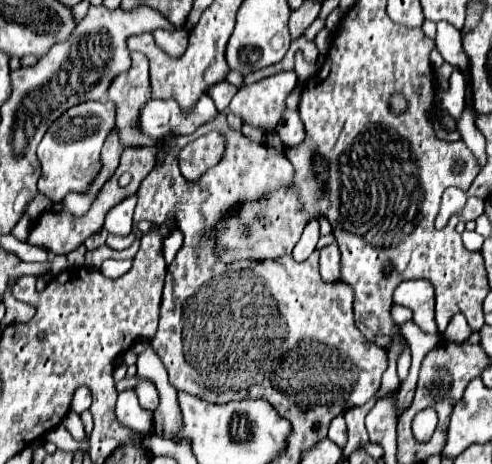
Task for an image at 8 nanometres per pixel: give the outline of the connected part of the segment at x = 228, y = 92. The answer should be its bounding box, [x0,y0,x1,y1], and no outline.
[207,80,237,112]

